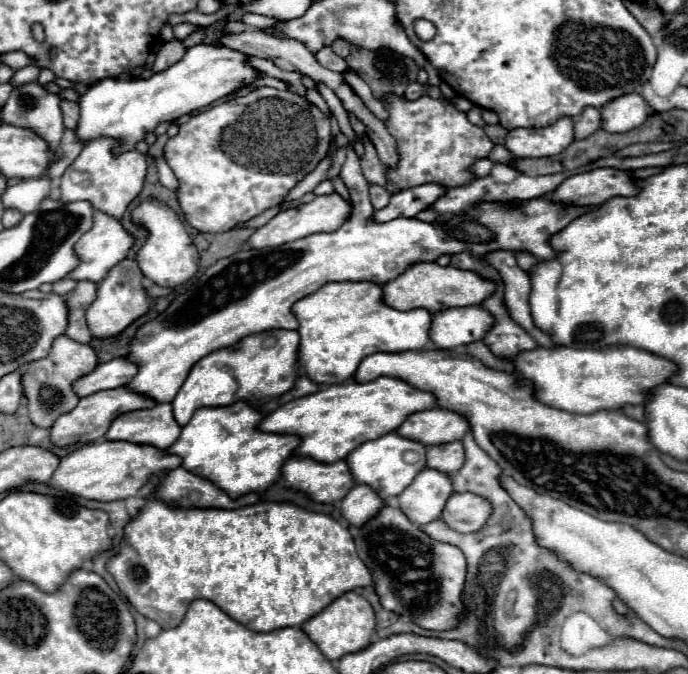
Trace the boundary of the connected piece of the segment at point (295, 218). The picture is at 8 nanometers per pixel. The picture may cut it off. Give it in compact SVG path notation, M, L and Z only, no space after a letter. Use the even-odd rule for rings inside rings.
M337 192L327 194L327 196L317 196L309 204L279 212L271 222L261 226L251 236L251 246L253 248L269 248L269 246L281 246L285 242L293 242L293 240L305 238L305 236L315 234L315 232L335 232L349 216L351 216L351 204L345 198L341 198Z

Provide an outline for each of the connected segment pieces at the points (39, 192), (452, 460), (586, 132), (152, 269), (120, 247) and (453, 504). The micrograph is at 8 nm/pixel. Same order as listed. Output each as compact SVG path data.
M31 178L23 180L15 186L9 186L3 194L3 206L5 208L15 208L23 214L35 212L41 204L43 198L49 196L51 182L47 178Z
M449 442L449 444L439 444L439 446L429 446L427 466L445 474L455 474L455 470L463 466L463 444Z
M597 108L583 110L581 116L575 118L575 138L587 138L601 126L601 112Z
M145 200L133 210L133 220L149 230L149 238L147 238L145 246L137 252L139 268L143 266L143 274L149 280L153 280L159 286L177 288L197 274L199 252L197 252L195 244L191 242L189 234L185 232L183 222L179 220L179 216L169 206L157 202L157 200Z
M95 212L93 216L93 228L81 236L81 240L77 242L75 246L75 252L79 254L81 262L79 266L69 274L69 278L75 278L75 280L91 280L91 282L101 282L107 272L119 264L123 258L127 258L129 250L133 248L135 244L135 236L121 224L121 220L117 218L111 218L109 214L103 214L103 212Z
M455 492L443 512L441 518L447 526L457 532L477 532L491 516L491 502L487 498L479 498L479 494L459 494Z

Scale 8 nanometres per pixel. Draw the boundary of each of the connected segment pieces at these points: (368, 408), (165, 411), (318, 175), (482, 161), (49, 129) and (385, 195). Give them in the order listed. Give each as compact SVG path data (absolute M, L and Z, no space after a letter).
M379 376L371 382L355 382L355 378L333 384L315 394L291 400L265 416L259 424L263 432L275 434L297 434L301 436L301 444L295 450L299 456L311 456L319 462L337 462L345 460L351 450L361 446L363 442L381 438L389 432L395 432L411 414L437 408L437 398L431 392L413 388L401 378Z
M169 402L157 404L155 408L135 410L121 414L113 420L107 440L127 440L133 444L153 444L161 450L173 446L181 434L181 426L173 416L173 406Z
M323 158L323 160L319 162L319 166L317 166L313 172L309 172L309 174L285 196L285 200L287 200L287 202L289 202L289 200L299 200L303 194L313 192L313 188L315 188L321 180L325 180L325 172L327 172L329 166L331 166L331 158Z
M479 158L479 160L473 162L471 172L473 172L475 178L483 178L483 176L487 176L491 172L491 168L493 168L493 162L489 158Z
M39 82L13 88L7 104L1 110L1 120L13 126L33 128L49 142L51 150L59 150L59 142L65 132L61 98L47 92Z
M377 184L369 186L369 196L371 196L371 204L375 210L385 208L389 204L389 198L391 198L391 194L383 186L377 186Z

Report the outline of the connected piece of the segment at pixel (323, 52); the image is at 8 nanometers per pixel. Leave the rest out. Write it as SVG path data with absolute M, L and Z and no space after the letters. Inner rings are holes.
M321 48L317 54L315 54L317 62L329 70L335 70L335 72L345 72L347 70L347 64L341 56L337 56L331 48Z

